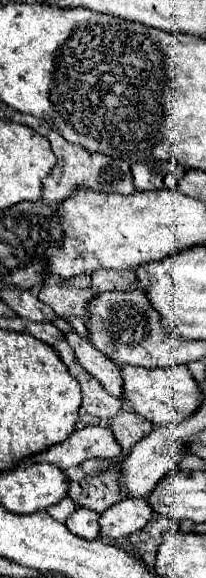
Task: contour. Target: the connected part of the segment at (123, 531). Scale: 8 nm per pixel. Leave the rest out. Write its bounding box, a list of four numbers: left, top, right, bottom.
[101,497,153,539]

